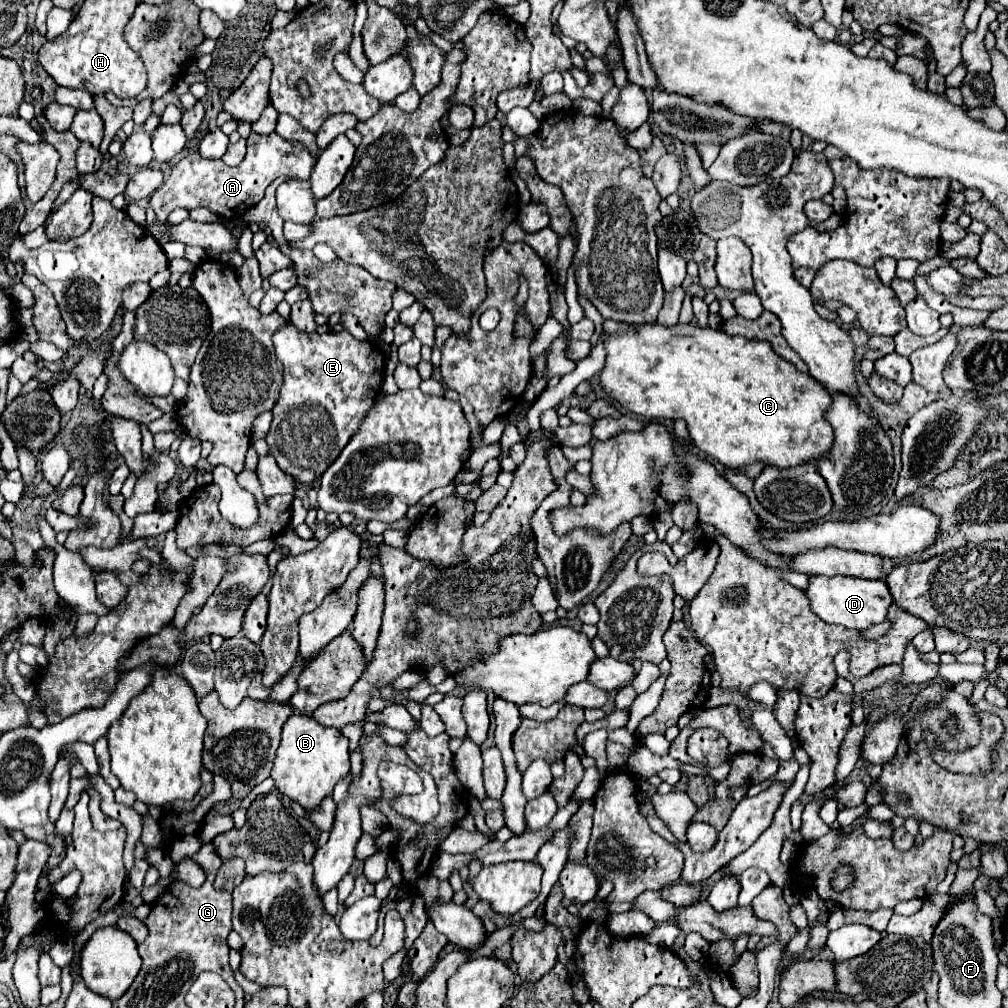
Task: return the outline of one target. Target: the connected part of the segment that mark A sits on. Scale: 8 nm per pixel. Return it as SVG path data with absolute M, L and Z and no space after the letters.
M253 132L253 136L247 138L247 154L239 166L227 166L223 160L209 160L199 152L189 152L173 166L171 176L151 194L149 206L155 210L159 222L167 222L167 216L177 208L193 210L201 206L221 216L221 220L237 220L247 212L247 208L253 208L263 198L265 188L275 178L291 176L309 180L313 166L315 158L303 144L285 140L277 132L271 132L269 136Z

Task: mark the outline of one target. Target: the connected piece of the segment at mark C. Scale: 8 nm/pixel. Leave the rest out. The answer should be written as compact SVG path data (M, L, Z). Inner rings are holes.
M641 324L641 326L631 326L629 332L615 336L609 334L607 342L605 342L605 350L607 350L607 360L605 360L605 368L601 372L601 386L603 390L621 402L621 406L625 406L629 412L645 416L647 420L677 420L683 418L687 422L687 430L695 442L695 446L705 452L709 458L719 460L725 468L747 468L749 464L761 462L763 466L775 466L775 468L793 468L793 466L801 466L801 464L809 464L809 462L817 462L819 458L827 456L833 448L833 428L831 424L825 420L827 410L831 408L831 394L827 392L827 388L823 388L823 384L819 384L811 374L801 374L791 362L783 360L781 356L777 356L771 348L771 344L767 340L745 340L743 336L727 336L723 330L713 330L713 328L699 328L699 326L673 326L673 328L665 328L661 324Z

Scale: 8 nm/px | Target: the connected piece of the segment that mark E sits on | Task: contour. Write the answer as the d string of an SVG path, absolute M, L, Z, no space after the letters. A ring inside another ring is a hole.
M292 323L273 334L273 346L283 362L285 380L265 440L285 474L295 480L315 482L335 462L363 412L375 402L385 376L385 356L373 342L361 342L349 332L313 332L311 338Z

